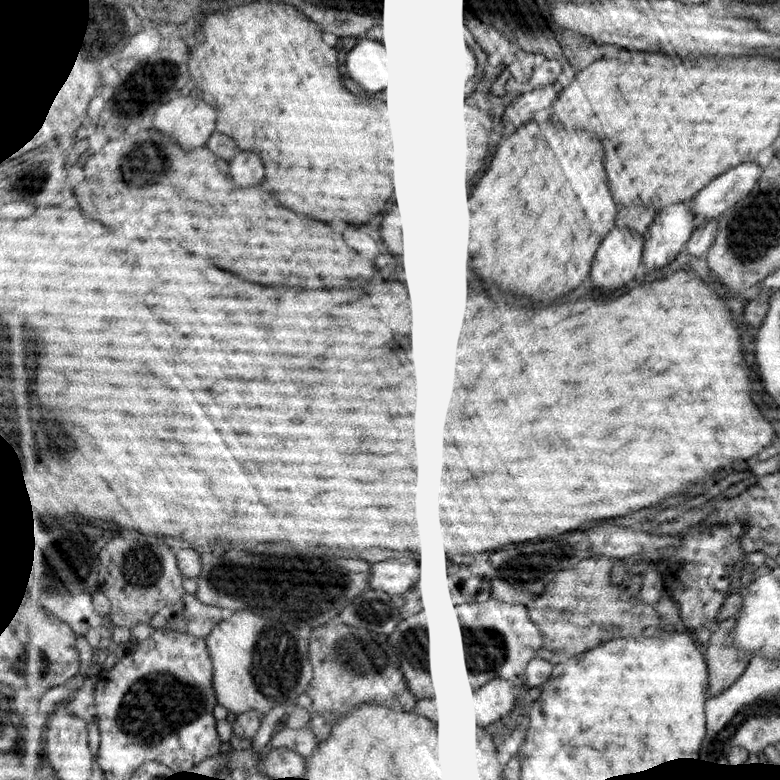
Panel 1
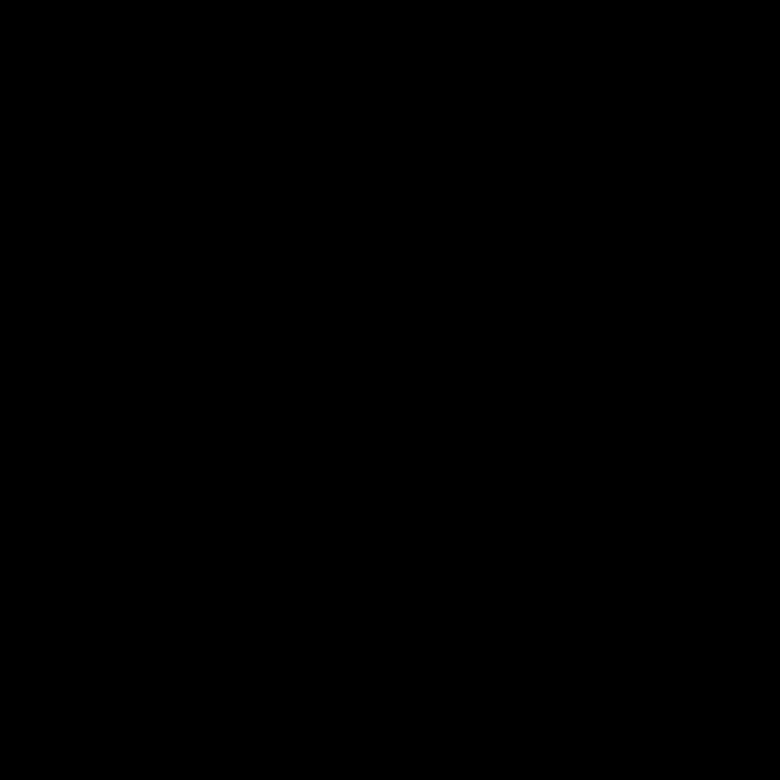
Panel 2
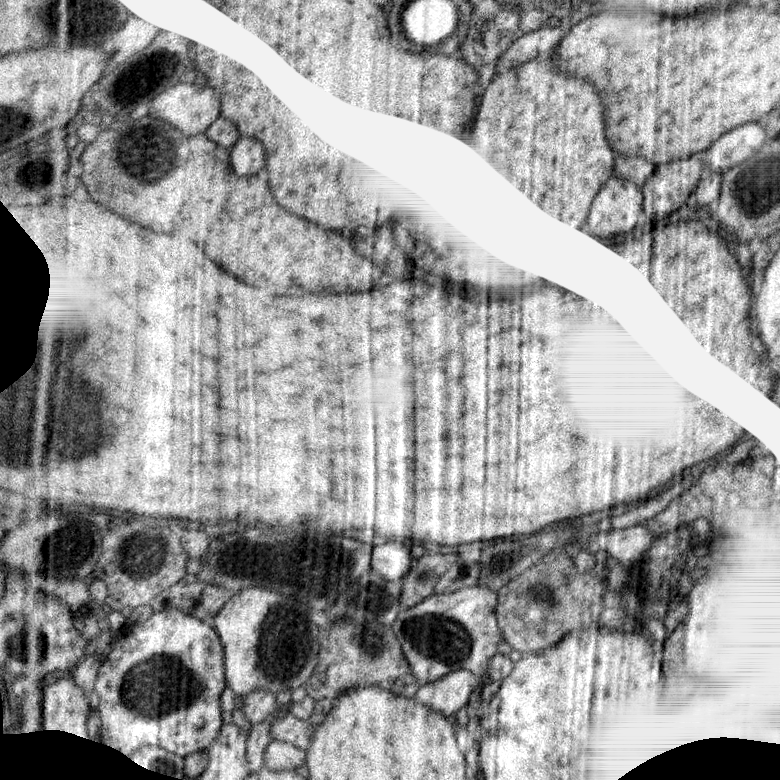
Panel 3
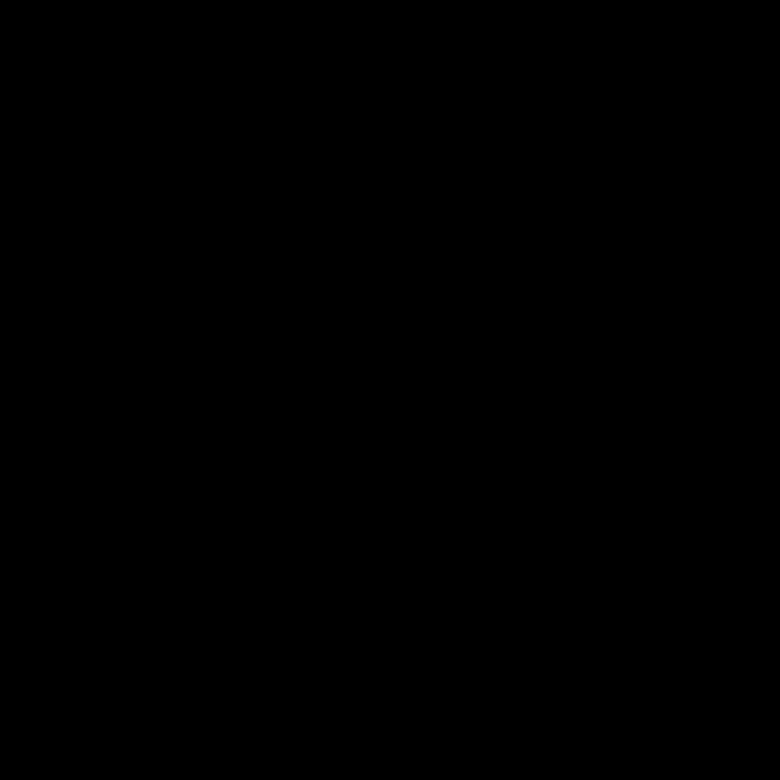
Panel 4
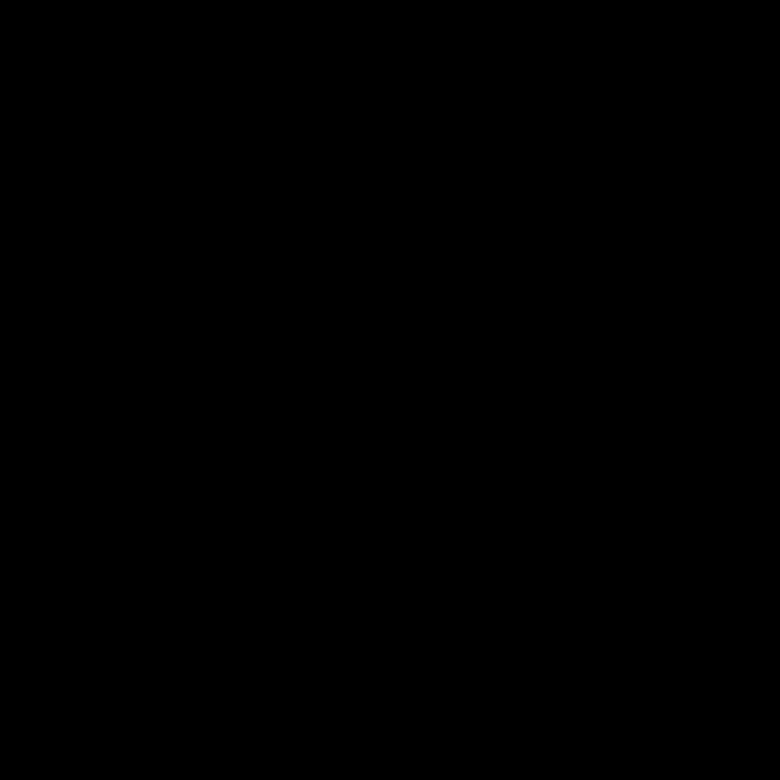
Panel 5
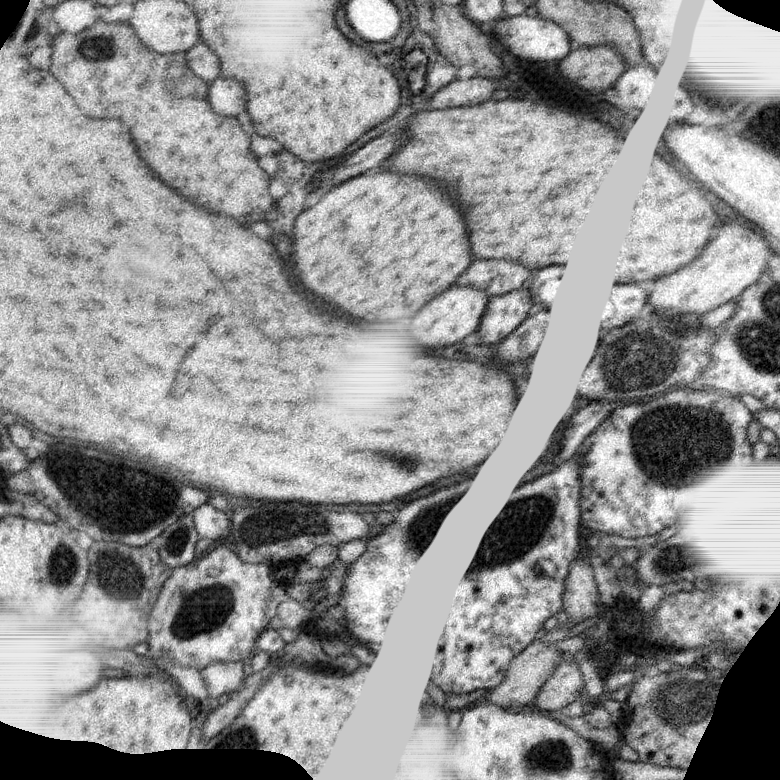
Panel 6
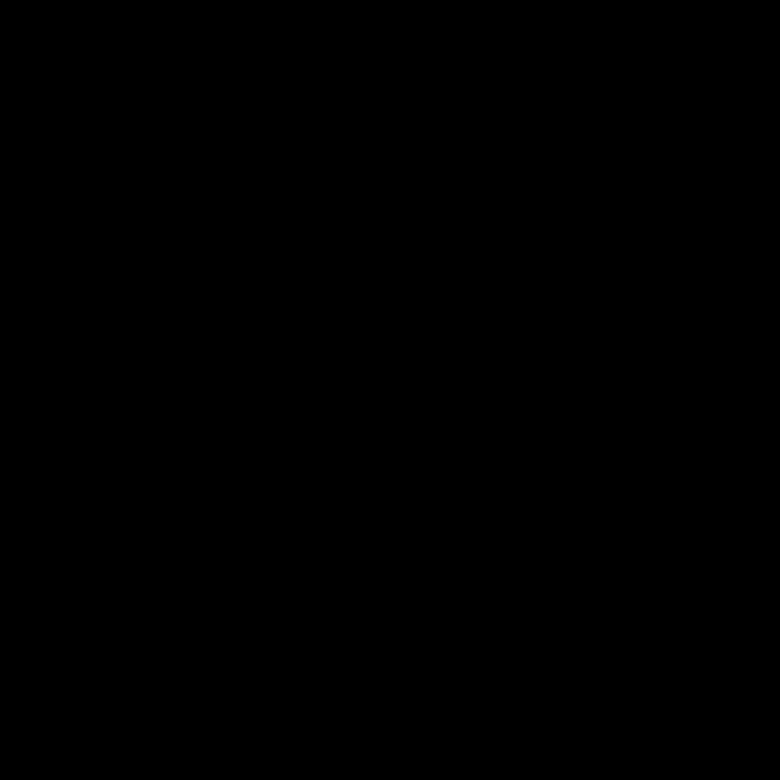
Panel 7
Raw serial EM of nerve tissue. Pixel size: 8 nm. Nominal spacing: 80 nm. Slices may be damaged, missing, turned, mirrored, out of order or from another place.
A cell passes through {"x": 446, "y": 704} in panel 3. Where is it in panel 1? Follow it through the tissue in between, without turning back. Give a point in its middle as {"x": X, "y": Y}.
{"x": 495, "y": 701}

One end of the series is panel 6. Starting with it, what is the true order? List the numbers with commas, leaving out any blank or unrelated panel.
6, 1, 3

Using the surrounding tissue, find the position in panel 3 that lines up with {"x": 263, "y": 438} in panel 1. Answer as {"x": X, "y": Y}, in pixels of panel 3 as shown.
{"x": 279, "y": 424}

